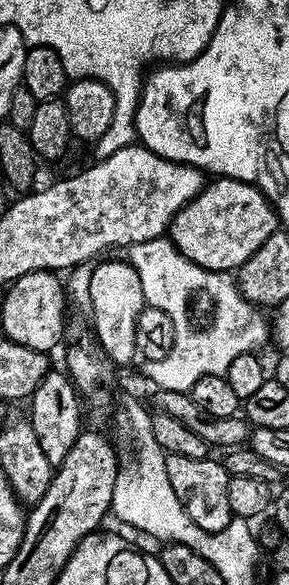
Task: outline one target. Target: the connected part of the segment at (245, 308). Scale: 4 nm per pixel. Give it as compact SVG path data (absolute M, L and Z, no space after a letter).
M162 237L132 243L127 248L127 262L135 269L135 273L139 273L139 281L143 281L146 304L163 309L163 313L167 313L167 317L171 317L175 324L175 345L167 360L169 372L165 375L164 390L188 392L195 381L199 381L199 377L224 375L235 357L256 352L256 347L263 346L265 338L270 338L270 324L267 319L265 323L261 316L264 314L258 308L245 300L234 276L223 271L208 271L195 265L187 257L183 257L183 253L179 253L172 239Z

